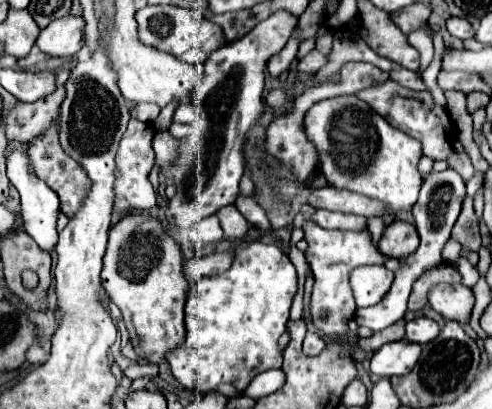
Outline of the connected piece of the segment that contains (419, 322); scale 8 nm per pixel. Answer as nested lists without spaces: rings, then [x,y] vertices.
[[[417,317],[417,319],[409,321],[405,329],[407,329],[405,339],[411,343],[419,343],[419,345],[425,345],[439,335],[439,325],[427,317]]]

